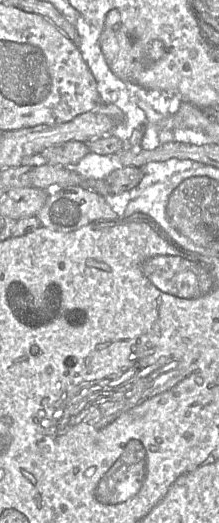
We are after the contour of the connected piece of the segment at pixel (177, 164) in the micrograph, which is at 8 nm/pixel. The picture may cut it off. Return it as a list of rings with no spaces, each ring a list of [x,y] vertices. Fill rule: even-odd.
[[[168,159],[161,162],[150,162],[141,167],[144,177],[140,183],[131,189],[132,199],[137,197],[148,186],[164,182],[168,180],[172,175],[192,169],[198,163],[189,159]]]

